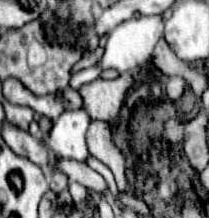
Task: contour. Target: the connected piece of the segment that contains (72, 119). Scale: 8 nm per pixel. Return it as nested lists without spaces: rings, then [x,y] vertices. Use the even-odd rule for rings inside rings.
[[[66,109],[56,121],[52,121],[52,127],[44,143],[56,157],[70,157],[76,161],[84,161],[88,157],[84,139],[88,125],[90,117],[84,109],[76,111]]]

